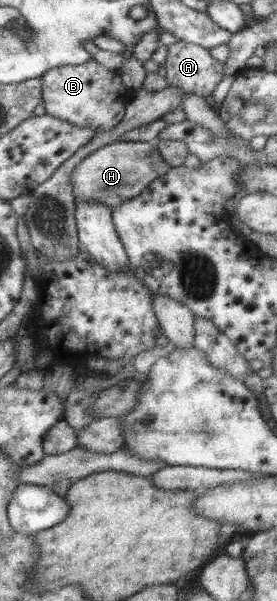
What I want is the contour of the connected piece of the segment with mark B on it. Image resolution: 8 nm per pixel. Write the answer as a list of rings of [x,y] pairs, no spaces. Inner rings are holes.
[[[90,57],[76,66],[52,67],[36,81],[40,84],[45,114],[77,127],[92,127],[103,132],[124,116],[124,107],[133,96],[133,91],[121,82],[119,70],[109,70]]]

